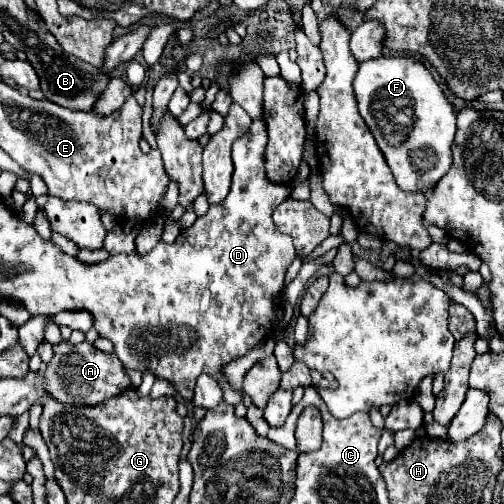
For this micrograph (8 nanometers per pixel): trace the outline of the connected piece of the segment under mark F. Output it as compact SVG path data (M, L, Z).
M413 56L373 58L359 64L353 90L359 102L359 112L395 174L399 188L407 192L433 190L451 168L457 116L429 68Z

